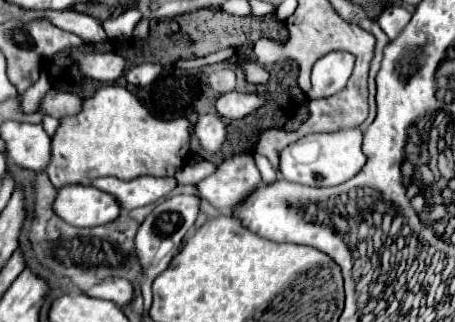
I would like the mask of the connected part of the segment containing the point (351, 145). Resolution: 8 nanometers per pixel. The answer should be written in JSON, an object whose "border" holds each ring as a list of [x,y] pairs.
{"border":[[[347,127],[343,131],[307,135],[281,151],[279,173],[283,179],[287,179],[291,183],[307,185],[307,187],[341,185],[347,179],[353,179],[367,163],[367,157],[363,155],[363,149],[361,149],[361,143],[363,143],[363,131],[359,127]]]}

